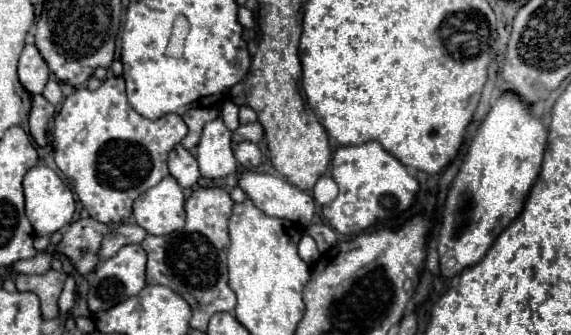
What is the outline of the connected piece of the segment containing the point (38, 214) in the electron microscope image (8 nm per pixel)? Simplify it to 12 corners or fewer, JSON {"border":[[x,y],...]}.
{"border":[[46,166],[24,176],[25,212],[36,236],[68,226],[72,190]]}

